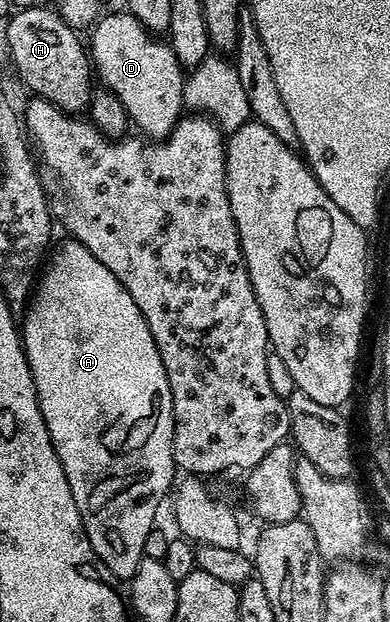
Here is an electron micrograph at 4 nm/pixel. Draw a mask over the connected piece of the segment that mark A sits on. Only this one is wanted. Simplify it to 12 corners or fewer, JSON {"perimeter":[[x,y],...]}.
{"perimeter":[[85,245],[21,319],[93,553],[137,573],[177,479],[137,305]]}

